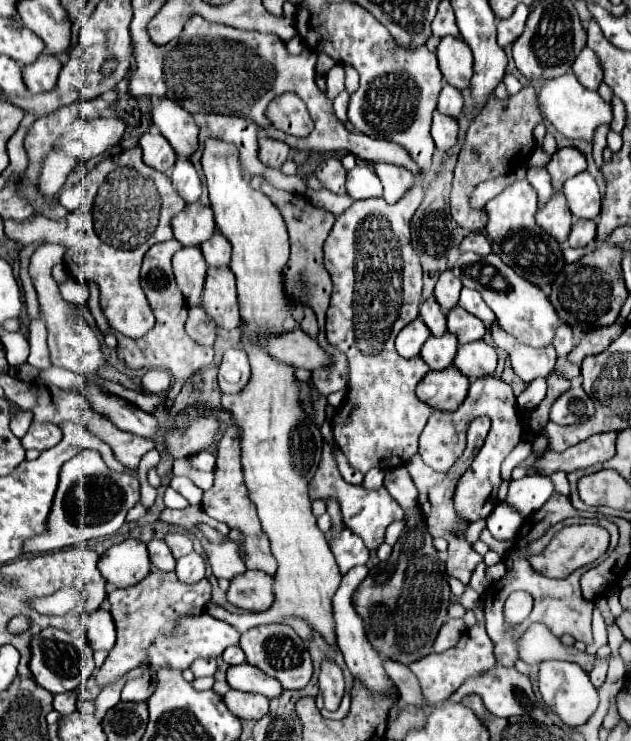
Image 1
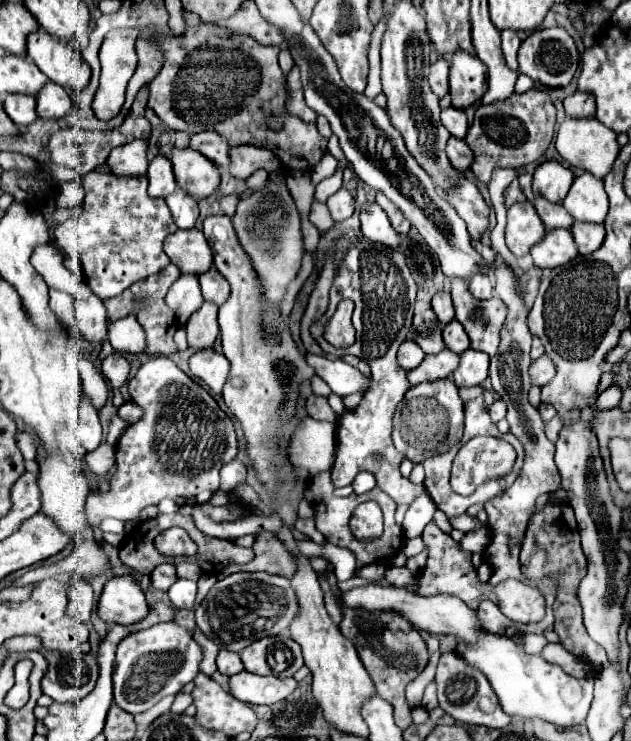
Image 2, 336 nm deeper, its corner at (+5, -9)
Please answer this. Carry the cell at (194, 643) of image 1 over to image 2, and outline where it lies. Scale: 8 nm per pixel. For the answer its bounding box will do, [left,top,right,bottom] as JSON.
[114,621,202,715]

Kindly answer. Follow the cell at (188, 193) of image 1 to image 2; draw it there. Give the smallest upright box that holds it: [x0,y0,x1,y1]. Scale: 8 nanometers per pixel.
[166,189,198,229]

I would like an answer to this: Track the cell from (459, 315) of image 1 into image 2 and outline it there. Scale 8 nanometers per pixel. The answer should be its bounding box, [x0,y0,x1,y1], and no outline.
[442,319,470,355]

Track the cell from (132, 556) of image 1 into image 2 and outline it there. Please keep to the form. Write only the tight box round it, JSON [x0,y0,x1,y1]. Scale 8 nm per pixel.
[96,575,148,625]

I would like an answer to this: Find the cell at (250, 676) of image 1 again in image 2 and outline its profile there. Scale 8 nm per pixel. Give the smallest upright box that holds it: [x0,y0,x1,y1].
[230,671,296,705]

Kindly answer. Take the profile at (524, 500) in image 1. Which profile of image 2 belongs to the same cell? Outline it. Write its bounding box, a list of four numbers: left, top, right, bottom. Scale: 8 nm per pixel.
[460,525,488,553]

